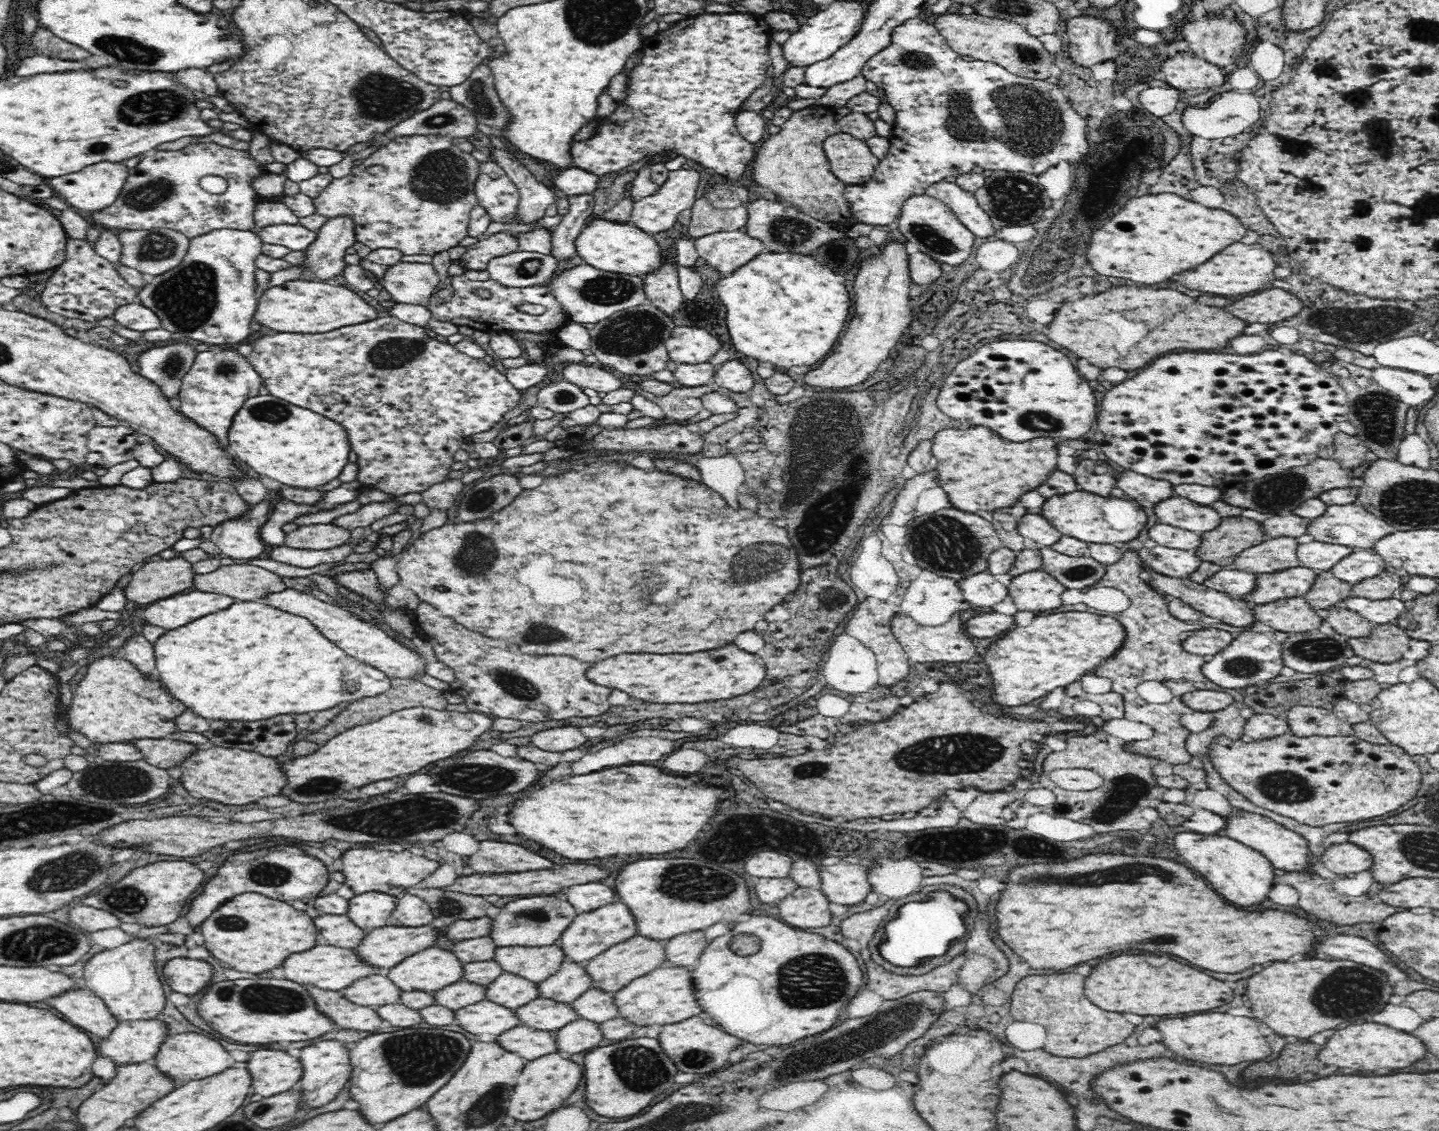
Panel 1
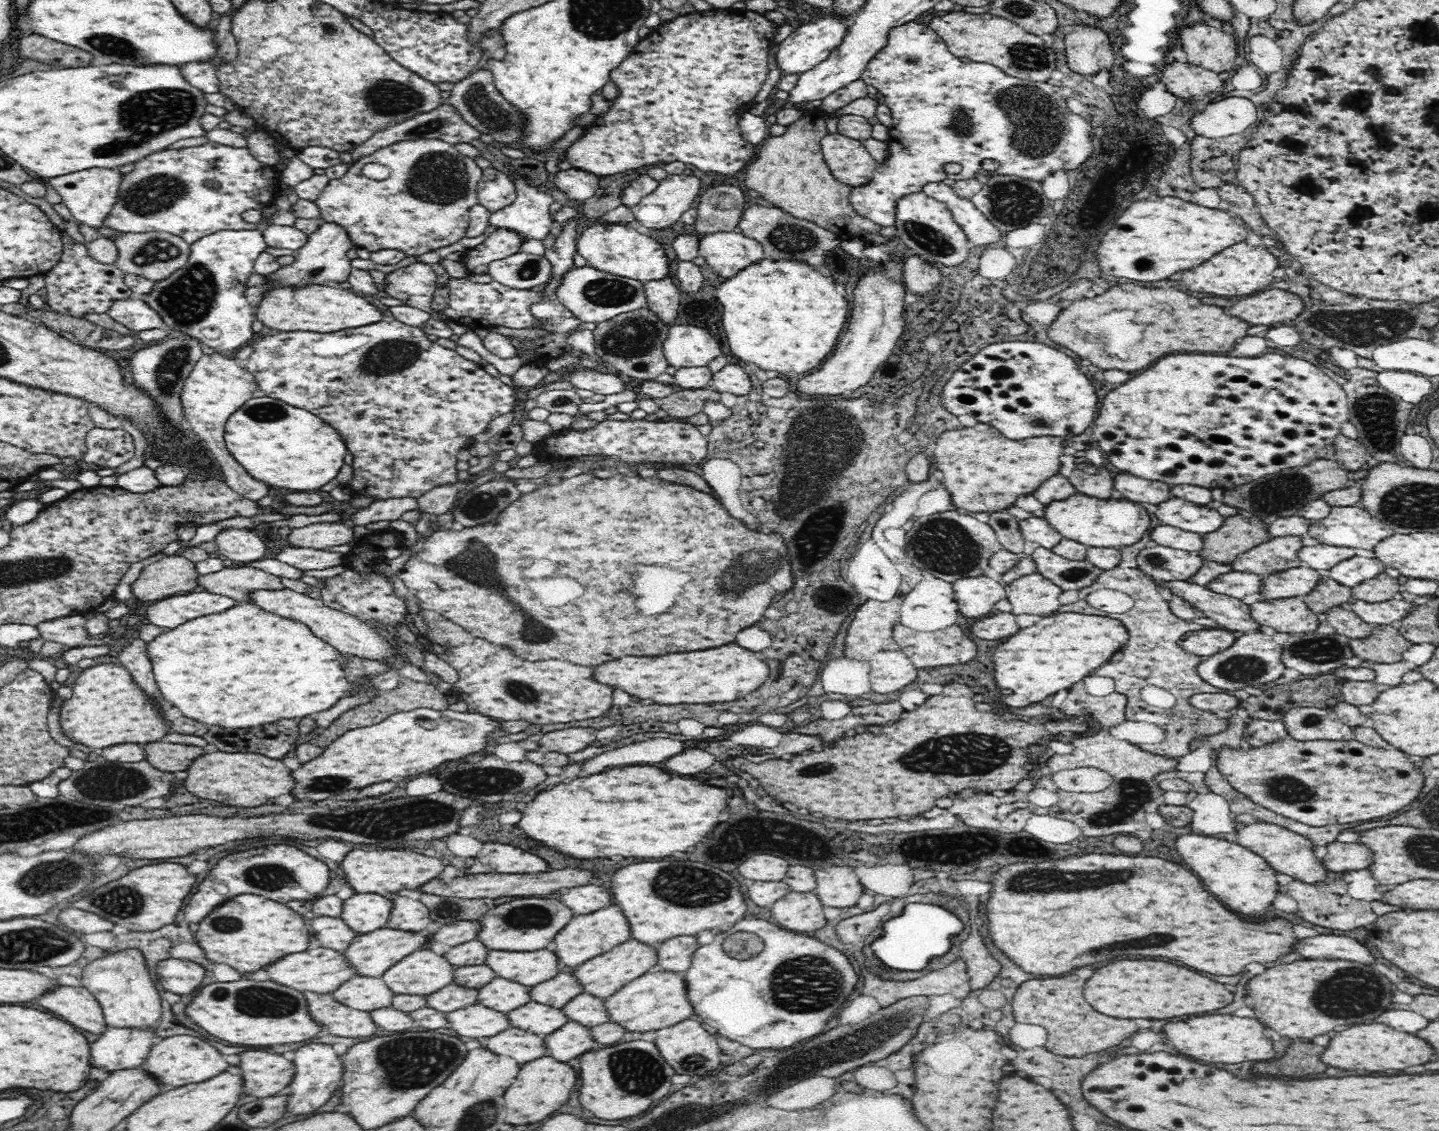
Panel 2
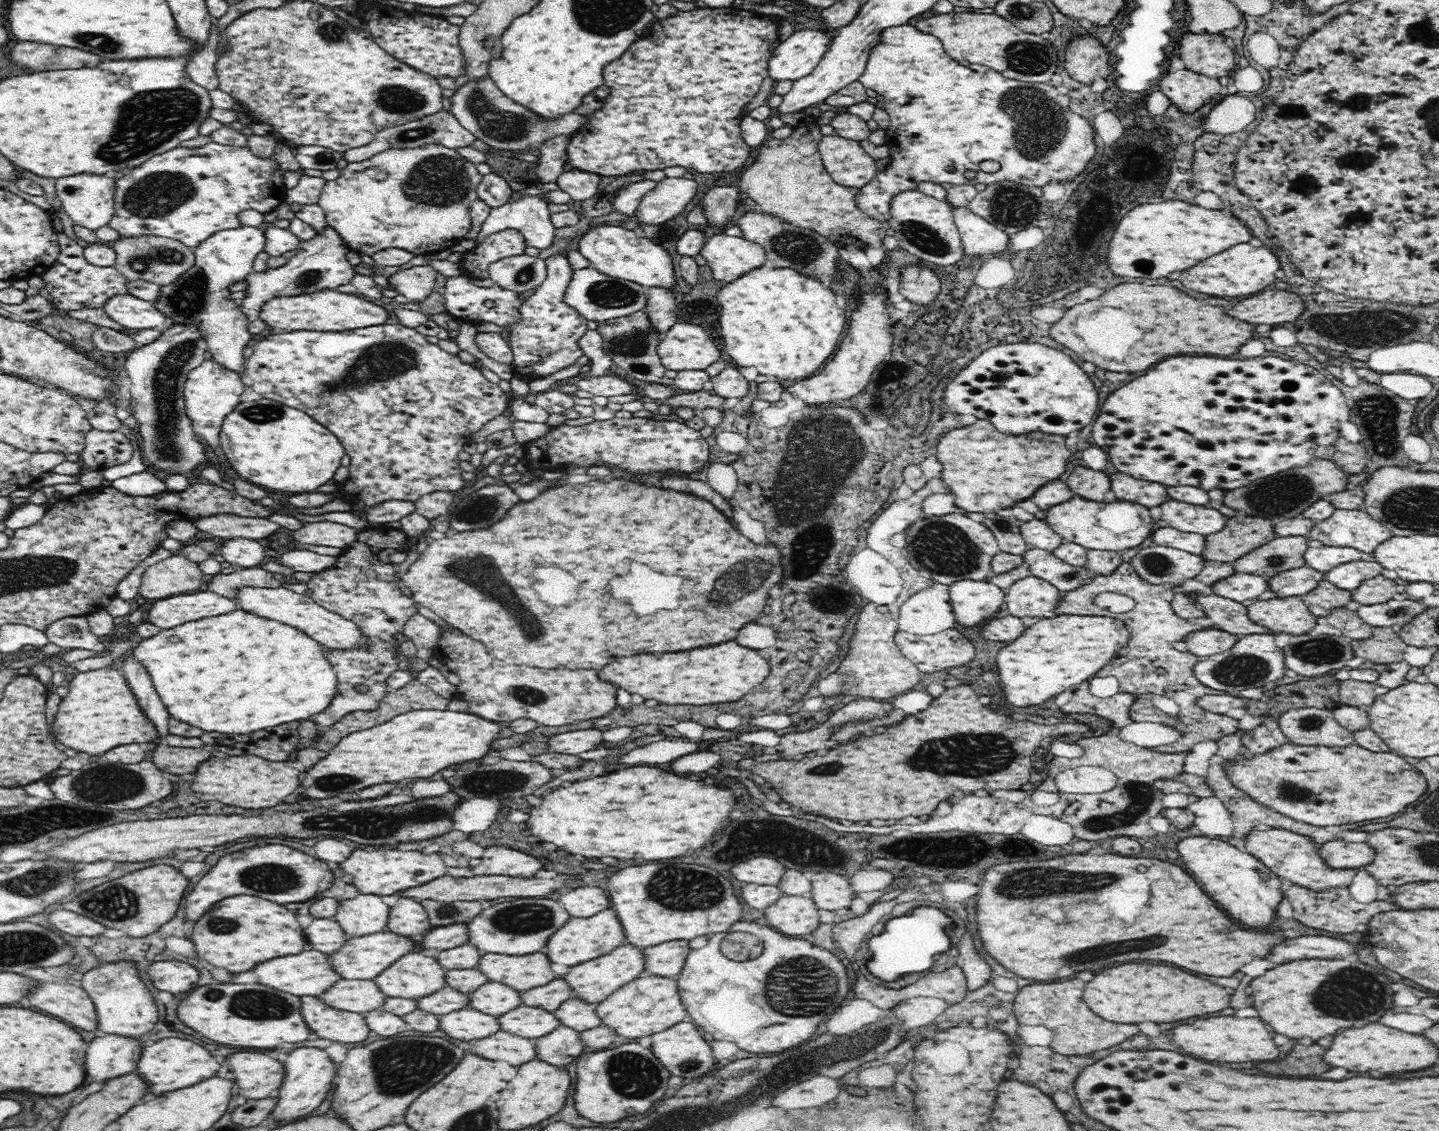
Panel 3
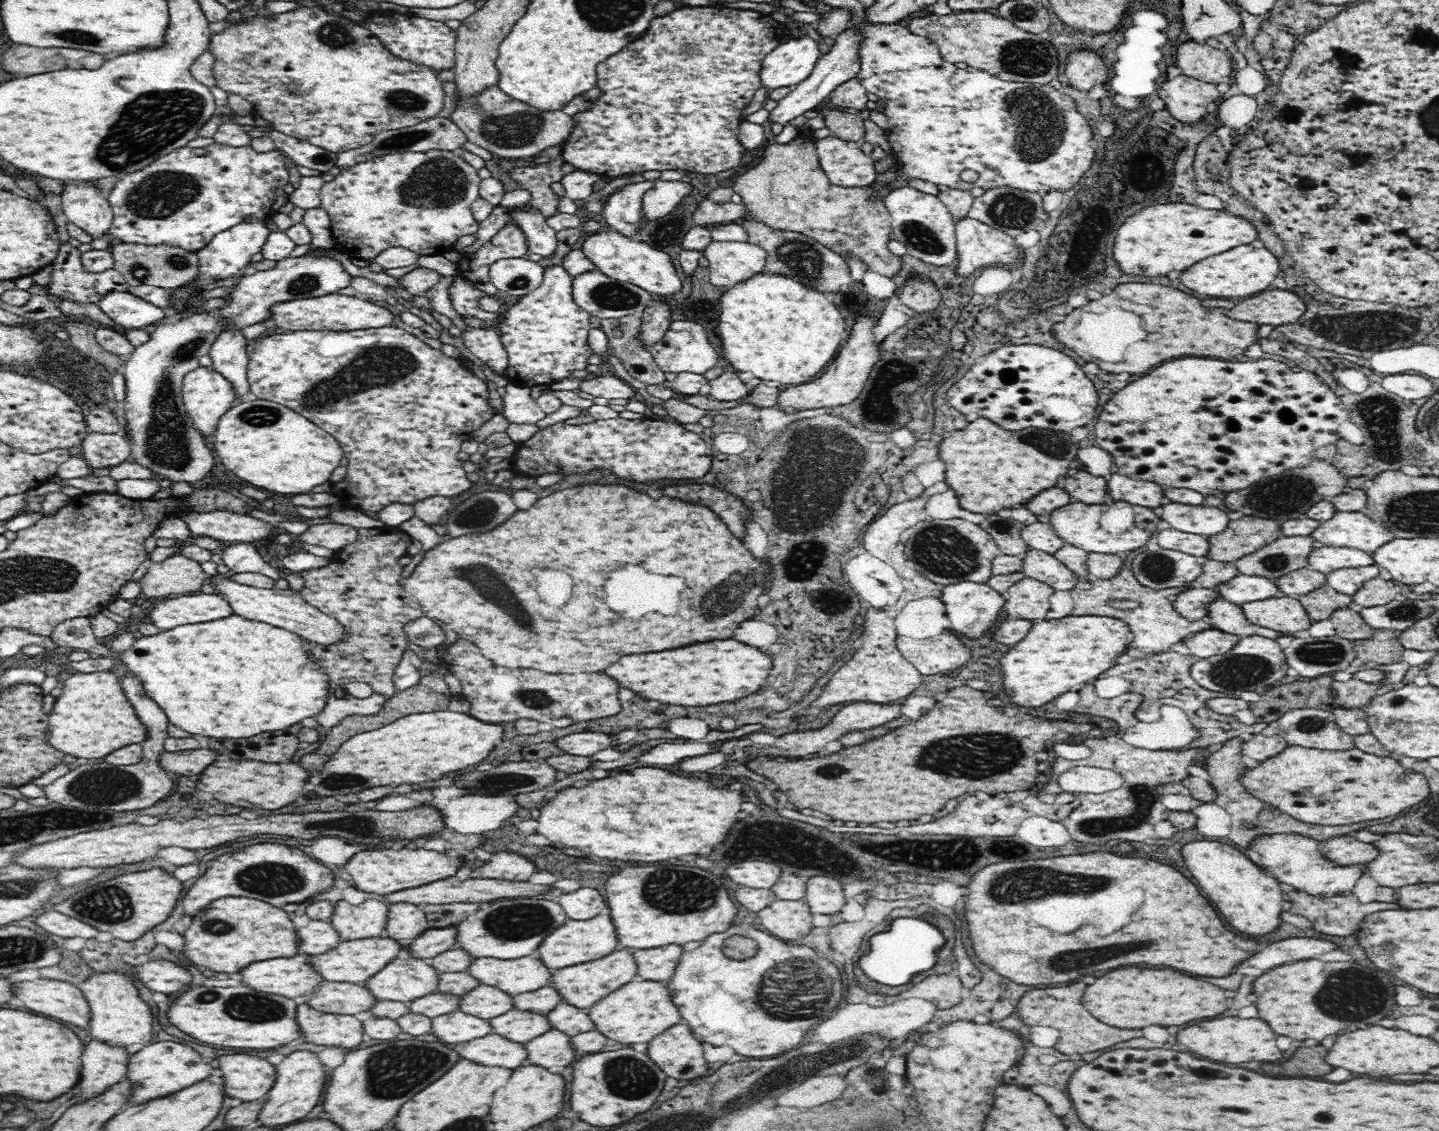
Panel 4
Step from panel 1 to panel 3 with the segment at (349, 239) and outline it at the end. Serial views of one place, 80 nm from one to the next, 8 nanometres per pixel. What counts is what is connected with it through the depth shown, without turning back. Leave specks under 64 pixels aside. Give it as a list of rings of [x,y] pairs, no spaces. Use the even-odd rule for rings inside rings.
[[[327,225],[310,240],[304,241],[301,251],[287,260],[284,266],[252,272],[245,276],[248,286],[245,289],[246,296],[241,300],[241,308],[253,319],[258,317],[260,308],[274,296],[300,296],[308,292],[320,292],[326,288],[335,289],[350,284],[355,272],[354,267],[346,260],[346,253],[349,251],[339,232]]]

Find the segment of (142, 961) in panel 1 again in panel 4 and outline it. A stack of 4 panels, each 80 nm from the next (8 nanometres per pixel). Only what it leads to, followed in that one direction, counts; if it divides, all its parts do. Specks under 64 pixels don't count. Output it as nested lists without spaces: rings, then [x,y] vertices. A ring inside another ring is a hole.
[[[119,972],[92,974],[78,986],[90,1005],[91,1022],[86,1031],[92,1040],[104,1040],[122,1048],[151,1042],[154,1017],[150,1007],[140,998],[133,979],[132,975],[128,977]]]

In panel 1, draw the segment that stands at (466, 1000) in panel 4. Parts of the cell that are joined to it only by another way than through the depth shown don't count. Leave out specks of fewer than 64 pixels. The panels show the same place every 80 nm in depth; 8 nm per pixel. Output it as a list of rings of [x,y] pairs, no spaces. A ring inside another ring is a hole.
[[[512,973],[498,976],[486,986],[485,999],[502,1004],[506,1008],[518,1009],[539,997],[538,983]]]

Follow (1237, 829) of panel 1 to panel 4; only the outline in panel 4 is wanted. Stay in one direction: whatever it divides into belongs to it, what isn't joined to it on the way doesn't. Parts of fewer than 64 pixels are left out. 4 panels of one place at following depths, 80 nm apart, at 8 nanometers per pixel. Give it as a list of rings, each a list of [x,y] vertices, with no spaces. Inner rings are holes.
[[[1277,833],[1260,835],[1250,845],[1261,856],[1261,864],[1272,872],[1279,882],[1290,884],[1306,894],[1332,896],[1348,894],[1356,880],[1365,873],[1363,865],[1340,866],[1332,863],[1320,852],[1319,842],[1304,835]]]

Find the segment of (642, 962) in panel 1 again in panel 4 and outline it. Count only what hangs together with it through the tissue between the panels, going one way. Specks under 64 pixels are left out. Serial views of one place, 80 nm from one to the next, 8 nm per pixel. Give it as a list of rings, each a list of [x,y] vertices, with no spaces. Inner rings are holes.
[[[624,948],[622,951],[609,953],[598,960],[591,960],[571,967],[561,968],[551,977],[550,985],[559,990],[561,1000],[579,1006],[580,1009],[590,1009],[593,1004],[602,1000],[607,994],[618,990],[624,984],[635,980],[638,974],[638,963],[635,951]]]

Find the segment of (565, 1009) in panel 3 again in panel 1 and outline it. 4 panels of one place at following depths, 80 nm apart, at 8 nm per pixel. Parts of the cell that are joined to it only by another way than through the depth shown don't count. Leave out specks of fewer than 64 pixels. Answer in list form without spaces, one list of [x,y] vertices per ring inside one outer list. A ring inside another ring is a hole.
[[[590,987],[571,1002],[571,1007],[576,1009],[579,1018],[603,1023],[619,1016],[620,1008],[615,1004],[614,996],[614,992],[604,992],[599,988]]]

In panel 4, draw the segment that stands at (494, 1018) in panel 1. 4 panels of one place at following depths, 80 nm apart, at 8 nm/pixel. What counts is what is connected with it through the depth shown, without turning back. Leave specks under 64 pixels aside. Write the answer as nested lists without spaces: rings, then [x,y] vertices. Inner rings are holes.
[[[454,1011],[431,1019],[431,1032],[446,1044],[460,1044],[492,1034],[490,1020],[472,1013]]]

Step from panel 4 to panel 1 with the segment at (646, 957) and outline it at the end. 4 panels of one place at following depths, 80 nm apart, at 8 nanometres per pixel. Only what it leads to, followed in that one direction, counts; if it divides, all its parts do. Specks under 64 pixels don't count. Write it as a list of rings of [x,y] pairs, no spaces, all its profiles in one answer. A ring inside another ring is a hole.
[[[703,930],[687,932],[667,939],[664,942],[664,949],[667,951],[666,962],[691,968],[703,955],[703,950],[708,944]]]

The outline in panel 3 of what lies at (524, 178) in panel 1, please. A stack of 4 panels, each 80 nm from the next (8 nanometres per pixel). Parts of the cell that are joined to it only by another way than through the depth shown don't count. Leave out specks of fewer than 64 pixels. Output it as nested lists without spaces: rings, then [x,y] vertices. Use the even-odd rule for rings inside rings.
[[[538,195],[522,197],[517,201],[508,202],[506,205],[493,208],[486,217],[486,220],[481,224],[481,227],[471,237],[476,241],[475,246],[479,246],[490,234],[513,229],[516,232],[522,233],[527,246],[537,248],[538,250],[546,250],[546,248],[552,246],[554,230],[556,230],[556,227],[551,223],[551,213],[549,205],[546,201],[540,199]]]

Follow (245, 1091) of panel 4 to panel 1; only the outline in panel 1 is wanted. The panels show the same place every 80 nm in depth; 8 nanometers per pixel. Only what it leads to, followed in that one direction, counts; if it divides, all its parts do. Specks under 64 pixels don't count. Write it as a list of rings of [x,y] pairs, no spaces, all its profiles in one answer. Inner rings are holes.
[[[261,1049],[248,1060],[252,1072],[252,1090],[260,1096],[274,1096],[292,1088],[303,1075],[303,1065],[286,1051]]]

